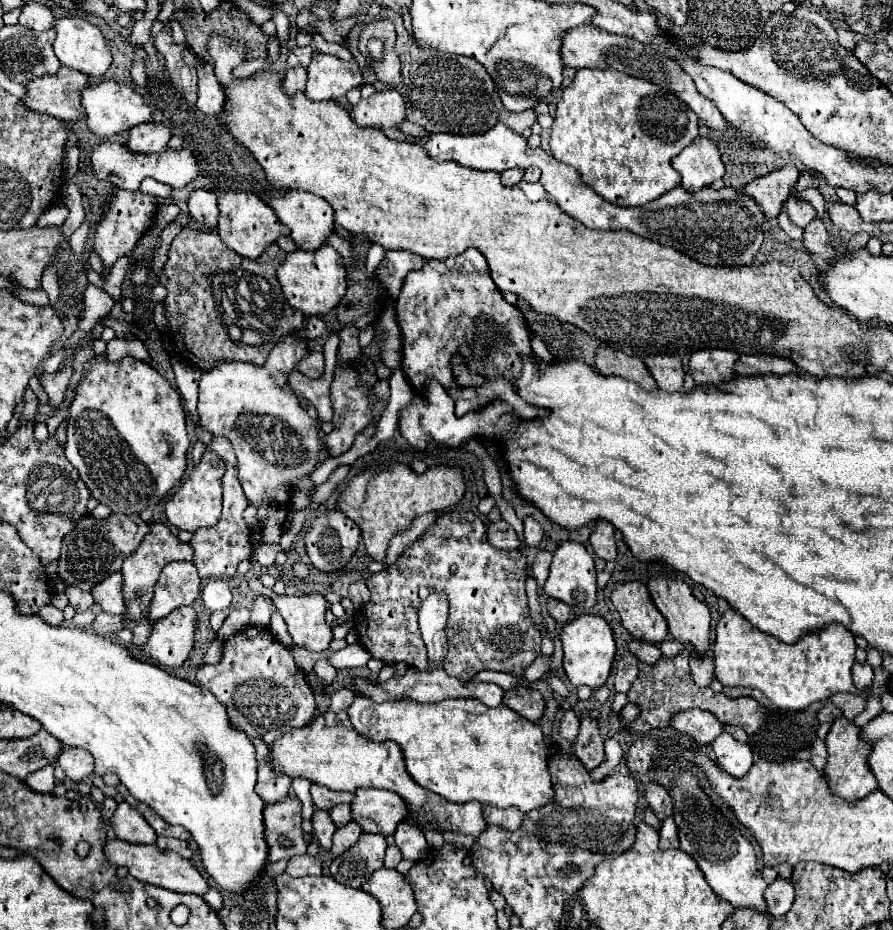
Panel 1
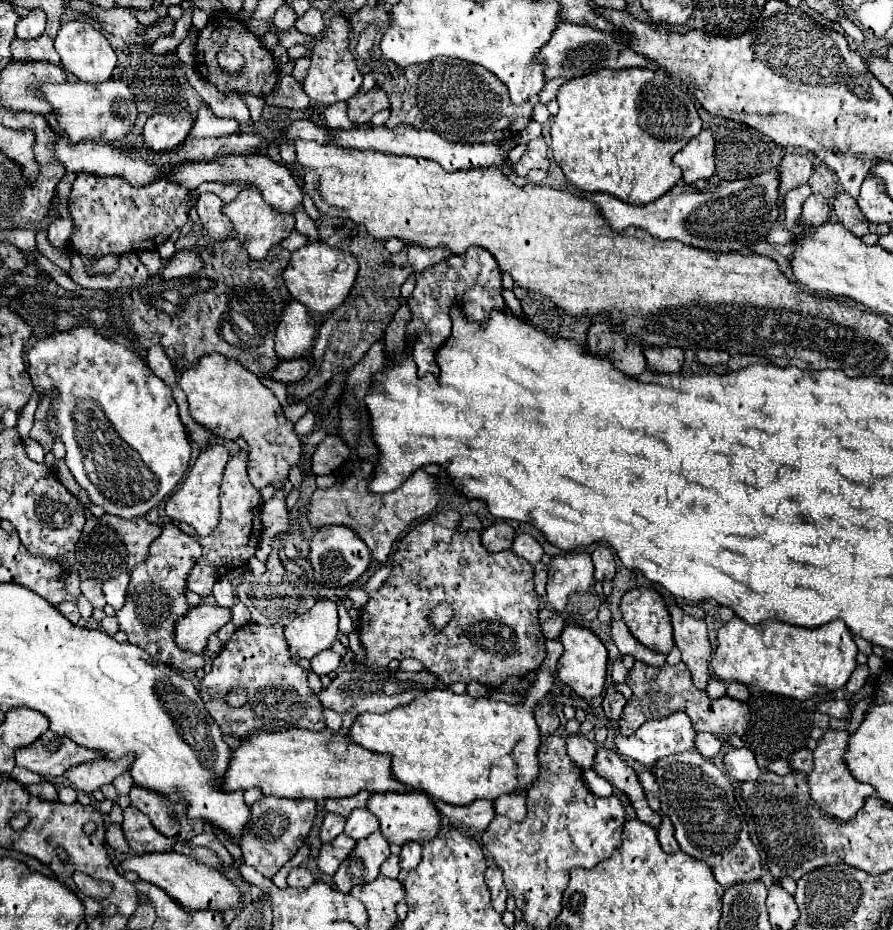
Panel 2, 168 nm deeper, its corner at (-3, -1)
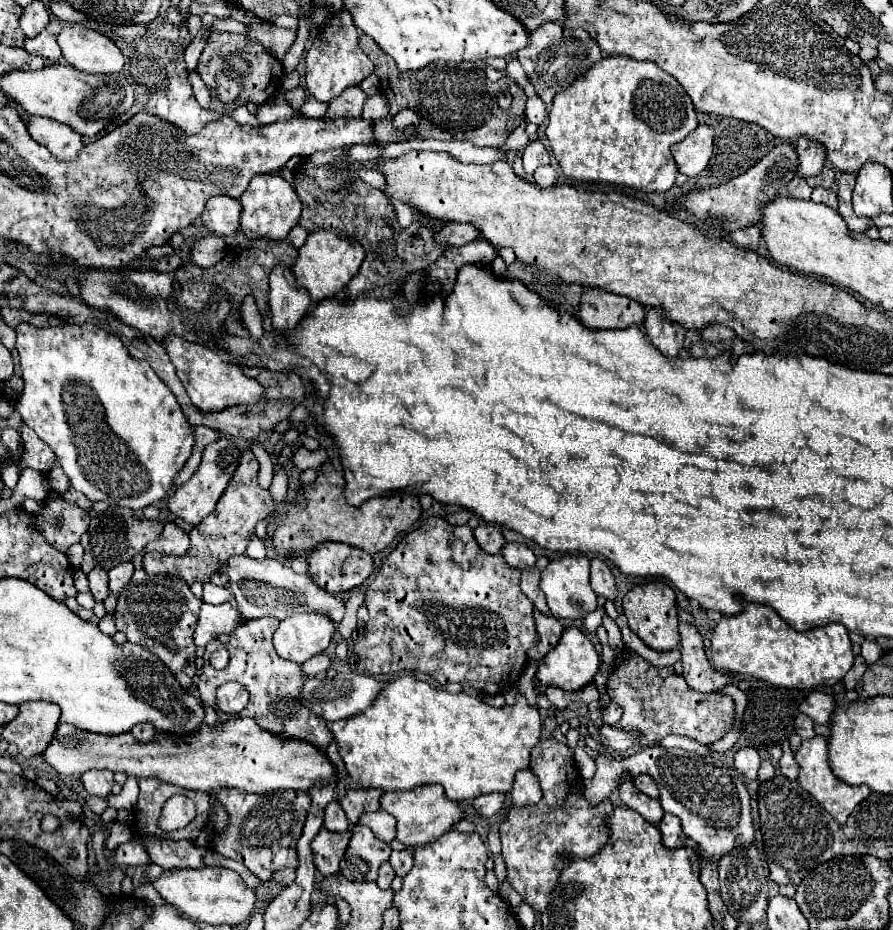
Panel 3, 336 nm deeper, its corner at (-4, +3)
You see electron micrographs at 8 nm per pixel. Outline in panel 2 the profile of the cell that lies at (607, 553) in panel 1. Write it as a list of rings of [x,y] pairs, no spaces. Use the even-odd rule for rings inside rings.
[[[598,546],[592,552],[592,562],[594,562],[594,578],[596,582],[608,582],[614,578],[614,554],[608,546]]]

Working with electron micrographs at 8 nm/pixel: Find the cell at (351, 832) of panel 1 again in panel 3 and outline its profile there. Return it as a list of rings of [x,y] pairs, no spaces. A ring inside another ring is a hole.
[[[321,828],[321,832],[313,838],[311,842],[311,850],[313,850],[313,860],[315,860],[315,868],[323,874],[323,876],[331,876],[337,874],[339,870],[339,862],[345,854],[345,848],[349,844],[349,832],[329,832],[325,828]]]

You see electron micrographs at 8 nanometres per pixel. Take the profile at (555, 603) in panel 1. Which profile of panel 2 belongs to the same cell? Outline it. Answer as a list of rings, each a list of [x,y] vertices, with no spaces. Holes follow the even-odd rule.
[[[540,610],[538,614],[538,622],[540,622],[540,628],[542,628],[542,634],[546,640],[556,640],[564,628],[564,620],[552,612],[552,610]]]

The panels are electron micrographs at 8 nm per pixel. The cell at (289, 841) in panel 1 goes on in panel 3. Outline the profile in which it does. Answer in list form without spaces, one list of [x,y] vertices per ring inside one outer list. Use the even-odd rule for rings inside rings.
[[[215,790],[211,792],[229,812],[229,826],[225,832],[217,834],[211,848],[221,856],[231,858],[231,854],[241,864],[245,864],[261,882],[271,880],[271,876],[283,868],[297,868],[297,840],[301,836],[307,810],[311,806],[311,796],[307,792],[275,790],[265,794],[249,794],[243,790]]]

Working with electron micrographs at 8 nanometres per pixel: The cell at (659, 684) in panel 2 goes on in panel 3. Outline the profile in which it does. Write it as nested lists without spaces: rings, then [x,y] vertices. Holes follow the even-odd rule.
[[[629,652],[627,660],[621,662],[619,666],[615,666],[613,674],[607,680],[607,692],[609,696],[623,708],[623,718],[621,718],[621,726],[625,730],[639,730],[641,732],[641,746],[651,746],[657,744],[659,740],[663,740],[669,734],[681,734],[681,736],[689,736],[695,738],[703,744],[713,744],[717,740],[721,740],[725,734],[729,734],[735,726],[735,702],[729,696],[723,694],[699,694],[693,688],[687,686],[687,682],[683,680],[683,676],[675,674],[675,670],[671,666],[665,668],[655,668],[651,666],[647,660],[639,658],[639,654]]]

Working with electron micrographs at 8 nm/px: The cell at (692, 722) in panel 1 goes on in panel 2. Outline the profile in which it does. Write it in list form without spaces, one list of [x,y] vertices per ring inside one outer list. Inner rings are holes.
[[[674,712],[672,716],[668,718],[660,718],[660,720],[650,720],[646,724],[642,724],[632,736],[622,736],[618,734],[614,738],[614,746],[616,746],[616,752],[620,756],[626,756],[626,758],[634,758],[638,760],[640,764],[644,766],[652,766],[656,760],[660,758],[666,758],[670,754],[678,754],[678,752],[684,752],[684,750],[690,750],[694,746],[694,738],[696,738],[696,732],[690,728],[690,718],[686,714],[680,714],[680,712]]]

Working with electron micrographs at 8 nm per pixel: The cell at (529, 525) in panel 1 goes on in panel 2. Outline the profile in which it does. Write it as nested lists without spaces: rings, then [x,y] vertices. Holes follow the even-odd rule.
[[[520,534],[520,536],[516,536],[516,540],[512,542],[512,548],[510,548],[510,550],[512,550],[516,556],[528,560],[530,564],[540,562],[540,558],[542,558],[542,554],[544,554],[542,546],[540,546],[530,534]]]

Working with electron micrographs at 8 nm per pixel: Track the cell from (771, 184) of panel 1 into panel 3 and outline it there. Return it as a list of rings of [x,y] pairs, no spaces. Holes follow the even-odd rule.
[[[799,138],[797,144],[795,144],[795,152],[799,156],[797,176],[809,178],[809,176],[817,176],[823,170],[825,148],[821,144],[807,140],[807,138]]]

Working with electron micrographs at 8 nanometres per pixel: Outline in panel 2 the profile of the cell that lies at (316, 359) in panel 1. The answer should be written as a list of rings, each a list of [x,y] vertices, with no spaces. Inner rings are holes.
[[[292,358],[292,360],[280,360],[278,366],[270,372],[270,378],[282,384],[298,382],[306,376],[310,368],[310,362],[306,358]]]

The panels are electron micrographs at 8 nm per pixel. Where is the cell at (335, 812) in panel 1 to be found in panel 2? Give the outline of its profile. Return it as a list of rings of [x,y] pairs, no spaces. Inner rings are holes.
[[[354,810],[350,814],[350,818],[346,820],[346,834],[352,836],[354,840],[360,840],[360,838],[366,838],[370,836],[372,832],[376,832],[380,828],[380,822],[376,816],[372,816],[370,810]]]

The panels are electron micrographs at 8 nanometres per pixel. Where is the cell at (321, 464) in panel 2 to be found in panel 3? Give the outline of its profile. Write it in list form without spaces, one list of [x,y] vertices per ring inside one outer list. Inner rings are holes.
[[[299,448],[293,456],[293,464],[299,470],[307,470],[307,468],[319,468],[319,464],[323,464],[323,460],[327,460],[327,452],[325,448],[319,448],[315,452],[307,450],[307,448]]]

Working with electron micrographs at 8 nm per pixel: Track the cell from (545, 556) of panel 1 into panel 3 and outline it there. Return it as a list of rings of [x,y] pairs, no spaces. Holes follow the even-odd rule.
[[[537,566],[533,568],[525,568],[523,574],[521,574],[521,590],[525,592],[525,596],[535,604],[535,608],[539,612],[549,612],[547,608],[547,602],[545,602],[545,596],[543,596],[543,590],[539,588],[539,574],[541,570]]]

